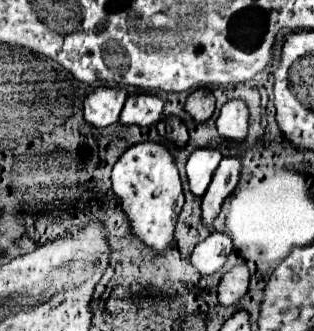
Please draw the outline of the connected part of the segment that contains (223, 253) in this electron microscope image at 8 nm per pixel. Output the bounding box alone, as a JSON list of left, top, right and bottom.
[191,232,231,274]

